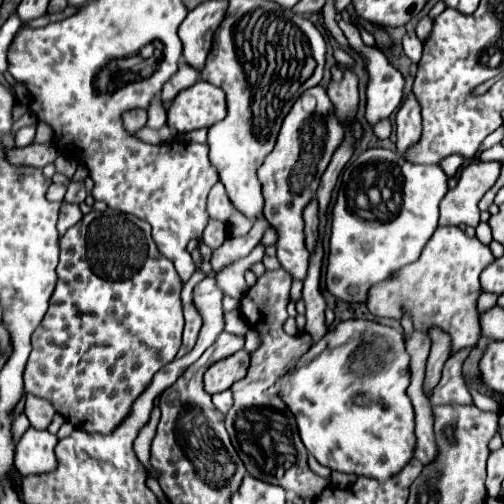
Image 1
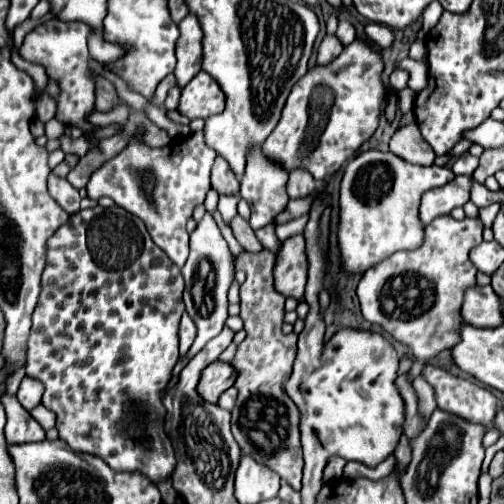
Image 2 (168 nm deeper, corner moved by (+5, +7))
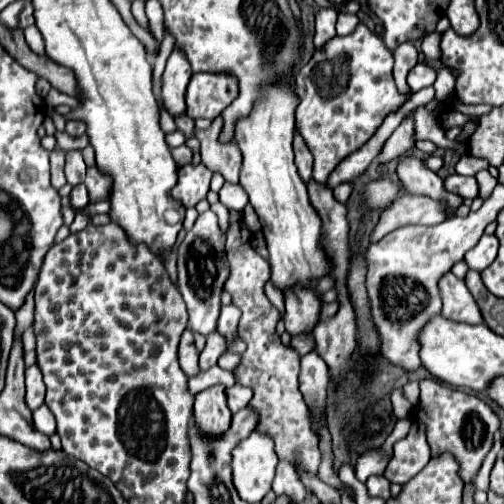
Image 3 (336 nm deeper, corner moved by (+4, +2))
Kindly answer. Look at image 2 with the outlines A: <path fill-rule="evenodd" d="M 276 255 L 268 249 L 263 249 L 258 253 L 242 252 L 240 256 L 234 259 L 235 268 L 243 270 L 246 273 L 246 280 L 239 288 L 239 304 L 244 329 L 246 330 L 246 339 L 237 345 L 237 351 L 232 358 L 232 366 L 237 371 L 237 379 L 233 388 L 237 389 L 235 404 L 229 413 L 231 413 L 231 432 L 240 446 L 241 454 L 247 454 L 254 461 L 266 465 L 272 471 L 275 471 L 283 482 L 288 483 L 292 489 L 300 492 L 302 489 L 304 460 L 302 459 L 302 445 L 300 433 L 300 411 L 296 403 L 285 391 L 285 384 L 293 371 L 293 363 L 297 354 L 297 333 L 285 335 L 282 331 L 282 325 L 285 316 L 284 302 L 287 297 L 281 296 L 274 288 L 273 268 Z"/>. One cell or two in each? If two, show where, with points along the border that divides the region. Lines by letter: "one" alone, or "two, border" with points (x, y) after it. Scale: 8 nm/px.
A: one

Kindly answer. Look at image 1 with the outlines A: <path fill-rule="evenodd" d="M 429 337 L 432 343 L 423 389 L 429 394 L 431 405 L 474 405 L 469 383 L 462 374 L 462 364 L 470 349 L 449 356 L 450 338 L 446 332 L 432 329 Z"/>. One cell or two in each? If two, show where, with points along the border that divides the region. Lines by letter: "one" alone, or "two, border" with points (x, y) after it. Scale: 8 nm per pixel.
A: two, border (450, 356), (444, 362), (439, 381), (432, 389), (431, 394)

